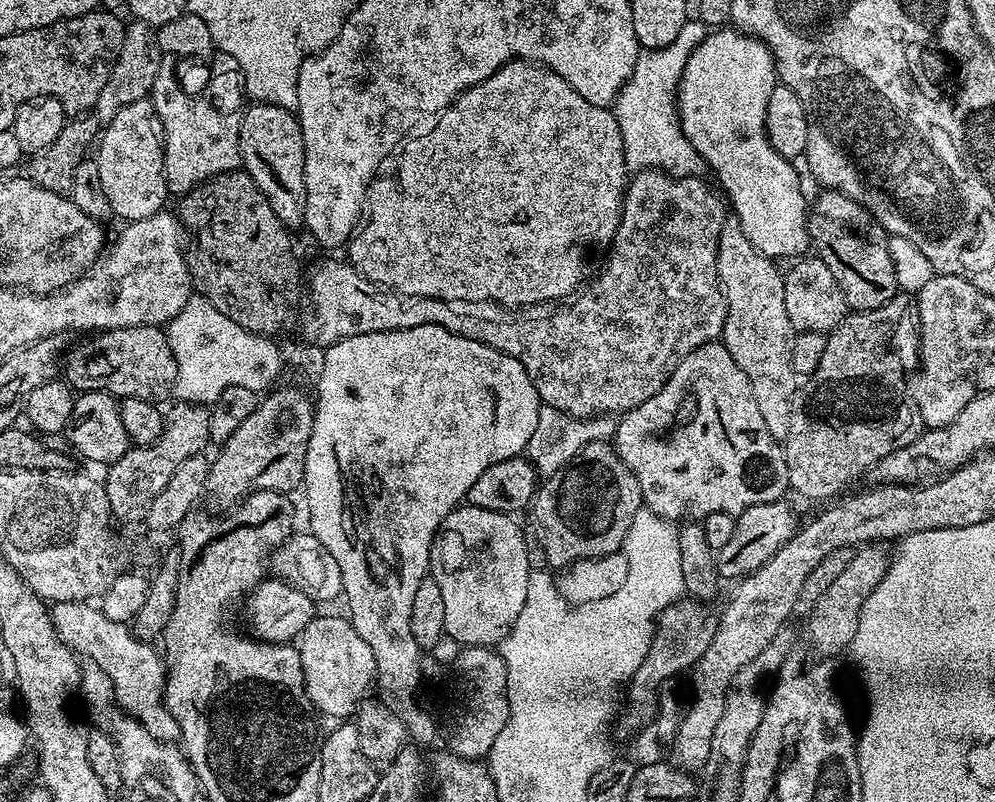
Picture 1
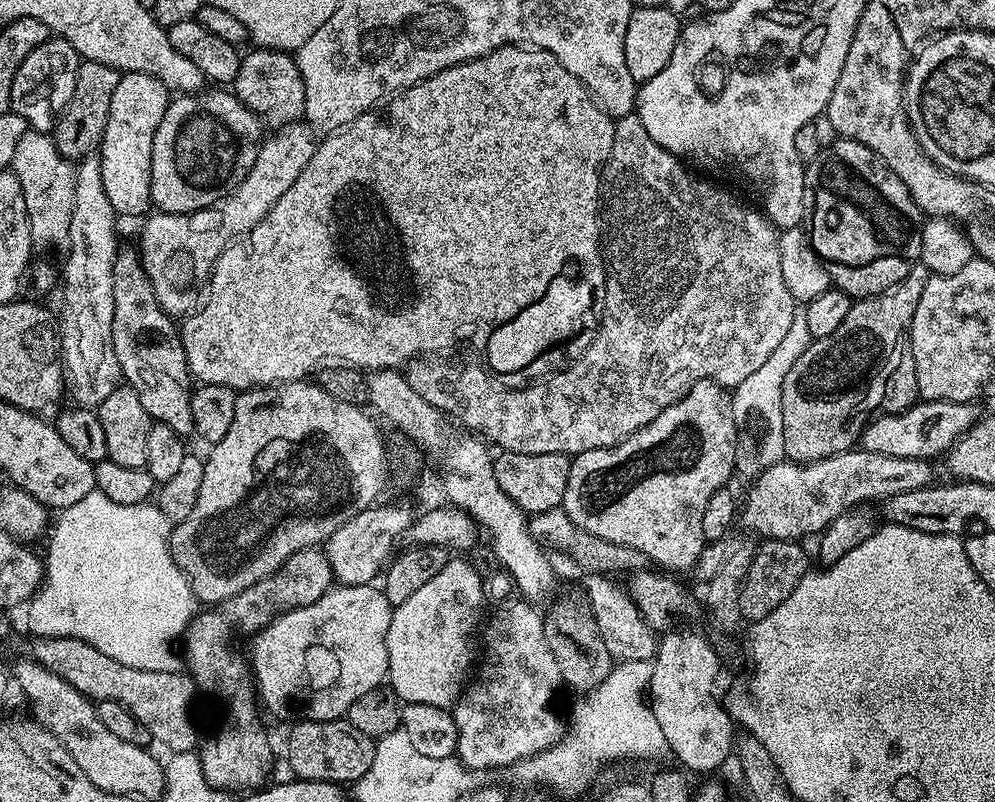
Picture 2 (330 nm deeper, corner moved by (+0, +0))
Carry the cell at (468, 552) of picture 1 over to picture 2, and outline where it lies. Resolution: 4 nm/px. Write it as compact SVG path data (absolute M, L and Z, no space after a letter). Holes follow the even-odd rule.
M452 558L449 559L446 566L442 566L442 570L438 570L438 574L434 574L434 578L430 578L430 582L424 583L415 594L410 594L410 598L406 598L406 602L393 607L392 617L390 618L390 630L386 634L386 654L388 655L388 675L386 680L392 691L395 692L397 700L404 704L425 704L426 706L438 706L439 708L446 709L451 709L455 705L456 701L460 699L460 693L464 691L469 683L470 673L474 668L471 644L475 636L477 639L478 629L482 624L482 616L480 620L479 612L483 604L486 604L486 597L482 590L482 582L478 578L472 563L467 559L456 560L456 558Z

